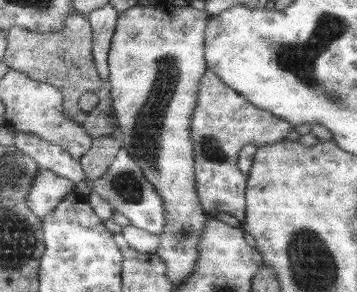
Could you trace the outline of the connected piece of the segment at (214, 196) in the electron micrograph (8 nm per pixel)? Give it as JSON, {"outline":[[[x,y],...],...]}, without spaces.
{"outline":[[[207,69],[204,72],[197,95],[197,108],[195,108],[192,121],[190,122],[190,133],[195,157],[196,193],[198,194],[201,208],[209,218],[226,222],[233,228],[240,228],[242,226],[246,213],[246,182],[248,175],[244,175],[237,168],[238,159],[236,156],[245,145],[273,144],[274,142],[289,138],[289,134],[295,132],[291,128],[293,128],[293,124],[255,107],[236,90],[227,86],[213,71]]]}

